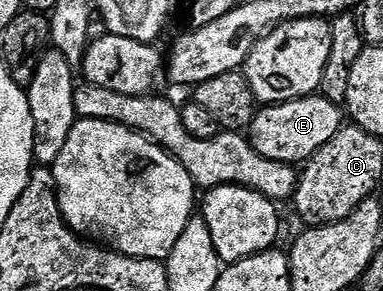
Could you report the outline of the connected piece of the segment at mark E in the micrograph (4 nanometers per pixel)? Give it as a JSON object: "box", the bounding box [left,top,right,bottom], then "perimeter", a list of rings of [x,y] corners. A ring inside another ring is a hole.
{"box":[249,93,344,165],"perimeter":[[[316,93],[291,97],[286,102],[256,110],[249,128],[249,138],[252,147],[267,158],[295,165],[298,159],[310,160],[329,141],[333,141],[344,123],[342,109],[333,100],[326,99],[323,93]]]}

